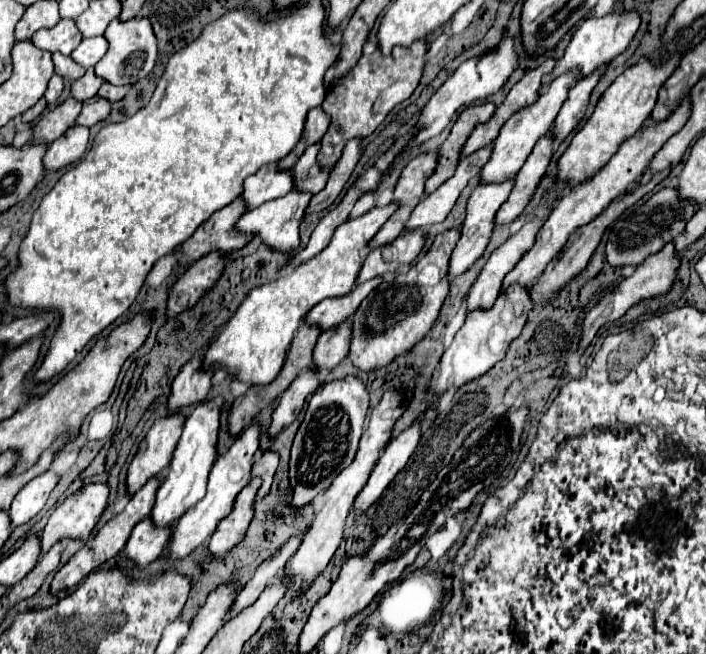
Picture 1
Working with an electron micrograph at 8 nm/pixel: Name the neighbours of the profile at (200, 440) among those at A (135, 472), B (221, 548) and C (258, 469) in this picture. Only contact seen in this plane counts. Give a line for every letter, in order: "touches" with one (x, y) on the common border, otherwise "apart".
A: touches (176, 445)
B: apart
C: apart

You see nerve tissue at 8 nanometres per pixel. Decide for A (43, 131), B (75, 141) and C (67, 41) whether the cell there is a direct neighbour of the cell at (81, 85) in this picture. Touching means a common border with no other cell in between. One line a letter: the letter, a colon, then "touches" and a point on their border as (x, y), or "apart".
A: touches (77, 98)
B: apart
C: apart

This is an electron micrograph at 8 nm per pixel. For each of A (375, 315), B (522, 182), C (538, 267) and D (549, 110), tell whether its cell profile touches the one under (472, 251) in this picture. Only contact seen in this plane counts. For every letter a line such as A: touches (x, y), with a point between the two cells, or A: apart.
A: touches (451, 254)
B: touches (502, 203)
C: apart
D: touches (496, 183)

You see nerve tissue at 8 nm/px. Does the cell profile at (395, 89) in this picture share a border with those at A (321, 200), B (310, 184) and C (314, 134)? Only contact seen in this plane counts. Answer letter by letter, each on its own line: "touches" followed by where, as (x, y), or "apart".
A: touches (342, 149)
B: touches (316, 159)
C: touches (329, 122)

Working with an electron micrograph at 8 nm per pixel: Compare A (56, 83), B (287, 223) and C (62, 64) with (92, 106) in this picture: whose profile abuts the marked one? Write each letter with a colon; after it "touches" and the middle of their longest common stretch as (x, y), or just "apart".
A: apart
B: apart
C: apart

